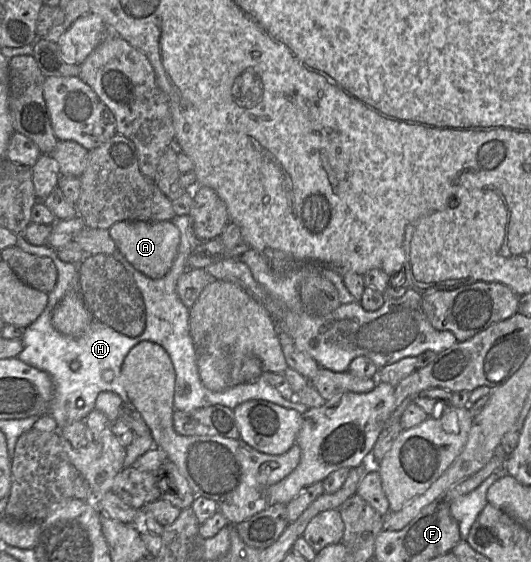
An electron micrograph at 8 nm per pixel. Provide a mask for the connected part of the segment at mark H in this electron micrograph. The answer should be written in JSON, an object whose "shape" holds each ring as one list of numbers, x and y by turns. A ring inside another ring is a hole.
{"shape":[[18,235,16,247,19,247,23,251,37,255,40,257,50,258,57,267,58,270,58,281,52,292,48,294,48,303,43,313,38,319,33,322,30,326,24,329,22,342,24,345,23,350,17,356,17,358,26,364,35,367,39,370,46,372,54,385,53,398,49,404,48,410,45,415,53,417,57,423,57,428,62,429,76,421,85,420,90,411,94,409,95,401,101,392,112,391,119,395,124,403,130,403,127,392,125,391,121,383,121,367,126,355,129,351,141,342,153,342,161,345,169,354,169,351,175,350,171,344,171,341,166,341,163,337,155,333,142,333,138,337,129,337,117,331,116,329,107,326,98,320,93,318,89,329,80,337,69,337,58,332,52,324,53,311,63,297,72,289,78,287,78,264,66,263,60,260,57,256,57,250,51,248,48,245,34,246,27,242,23,235],[74,360,78,360,81,367,78,371,71,369,71,363]]}

